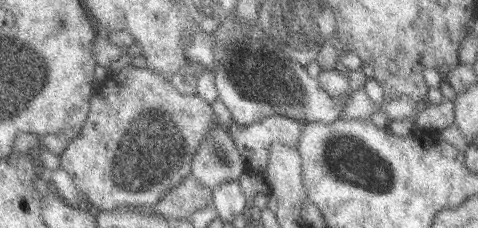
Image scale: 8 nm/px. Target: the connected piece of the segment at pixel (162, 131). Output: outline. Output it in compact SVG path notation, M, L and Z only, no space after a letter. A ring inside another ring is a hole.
M128 64L126 67L119 70L117 73L106 76L101 81L97 82L94 89L95 96L89 96L89 107L87 110L87 117L78 132L78 136L72 138L66 144L66 147L58 155L60 161L59 169L65 171L70 177L72 184L77 192L80 194L82 205L88 208L99 210L114 210L115 208L127 206L135 208L147 208L152 207L158 203L158 199L162 199L162 195L170 191L172 187L179 185L180 181L190 174L190 163L198 144L204 140L204 136L208 135L208 132L212 130L212 124L217 122L214 113L210 107L211 104L207 104L203 99L197 99L194 95L190 95L186 90L179 85L178 81L173 79L164 79L161 75L156 75L146 68L135 68Z

